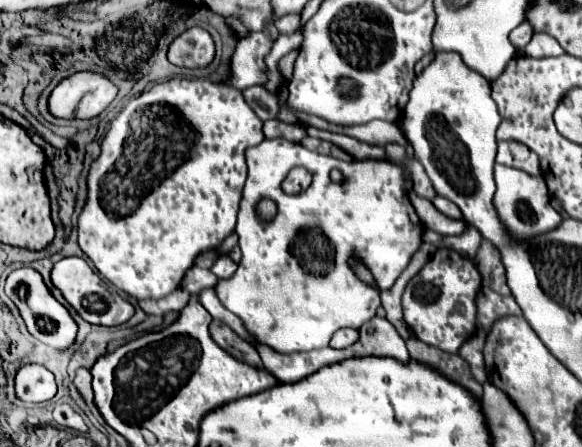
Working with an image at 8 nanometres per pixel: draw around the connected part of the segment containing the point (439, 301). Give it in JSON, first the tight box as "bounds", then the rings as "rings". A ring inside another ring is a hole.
{"bounds":[402,249,482,353],"rings":[[[438,249],[422,271],[408,281],[402,295],[404,321],[410,331],[424,343],[448,353],[458,353],[462,343],[476,331],[476,297],[482,277],[472,259],[462,257],[454,249]]]}

